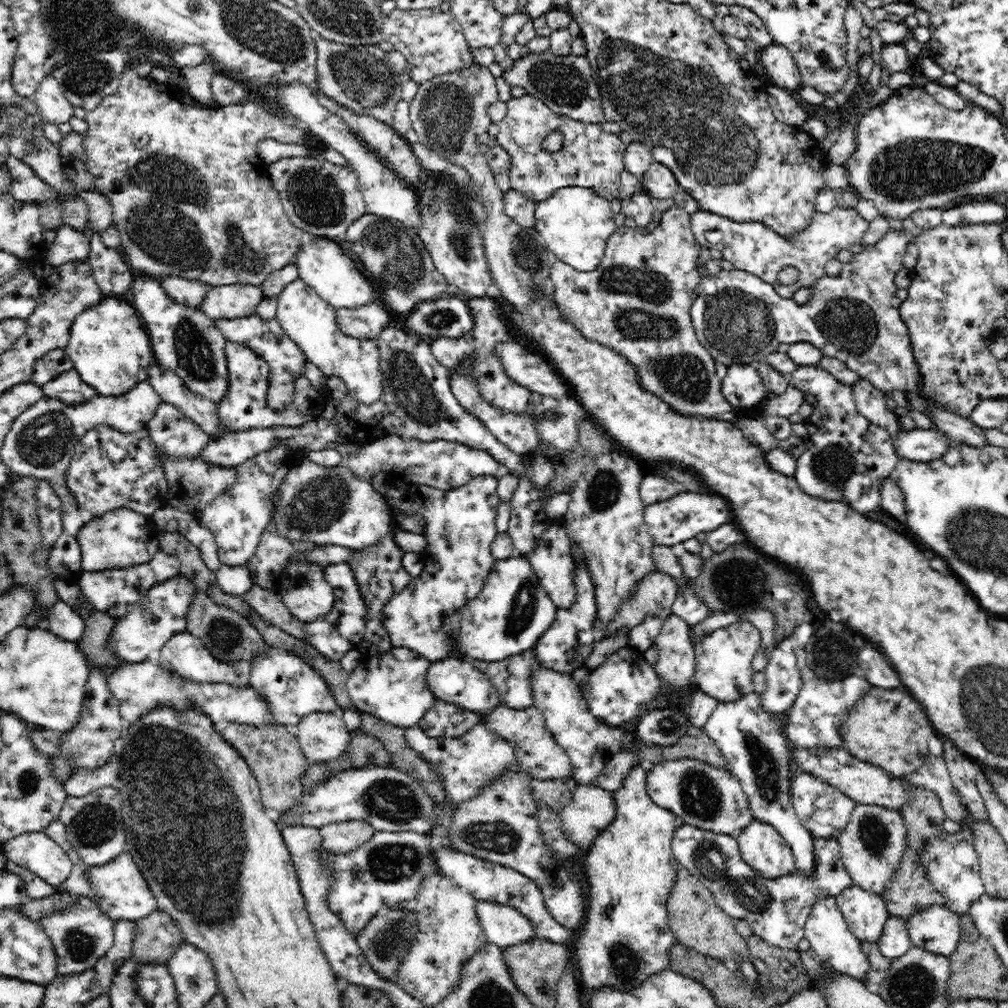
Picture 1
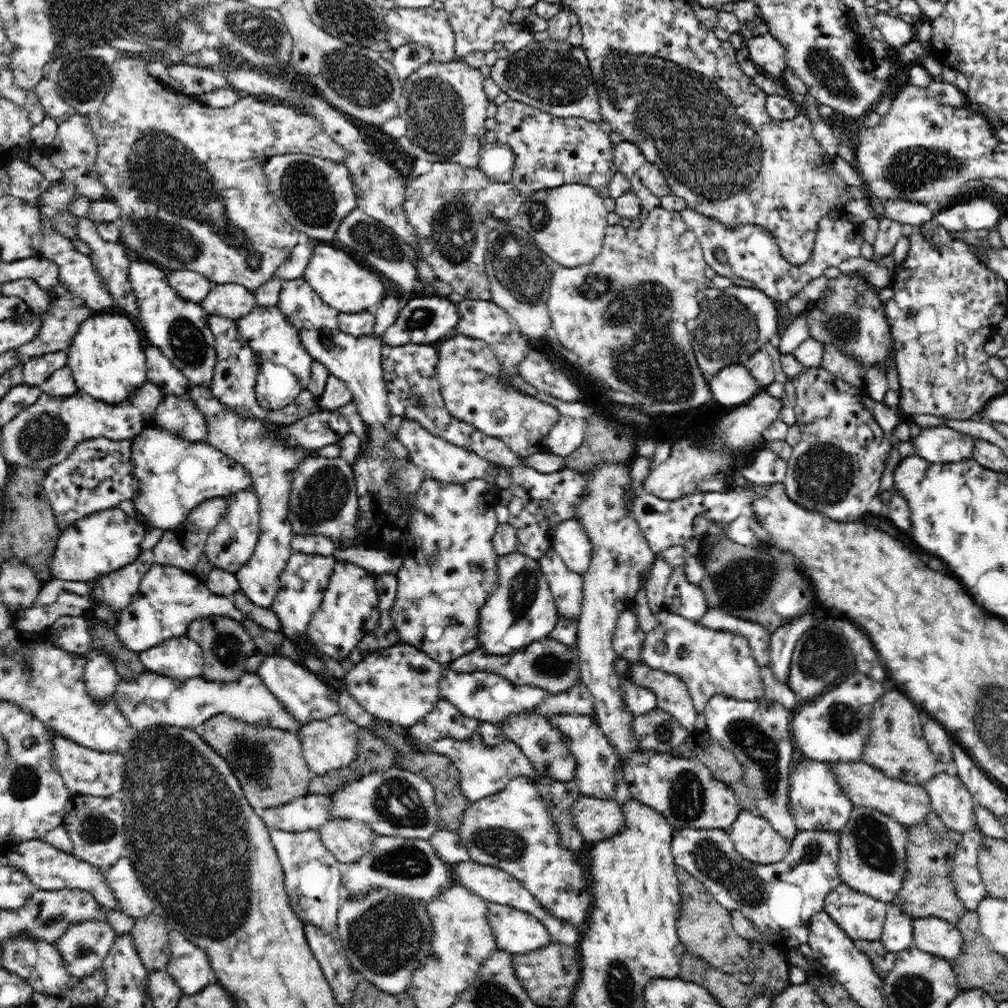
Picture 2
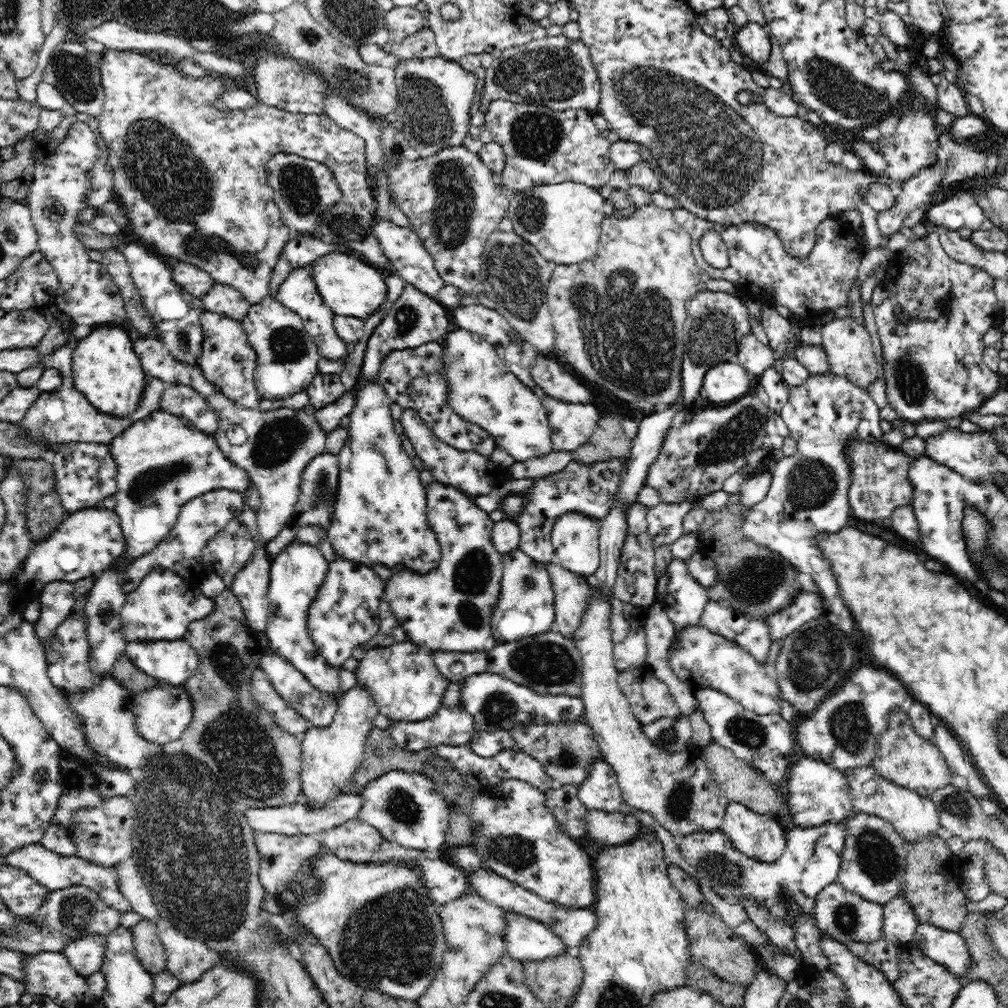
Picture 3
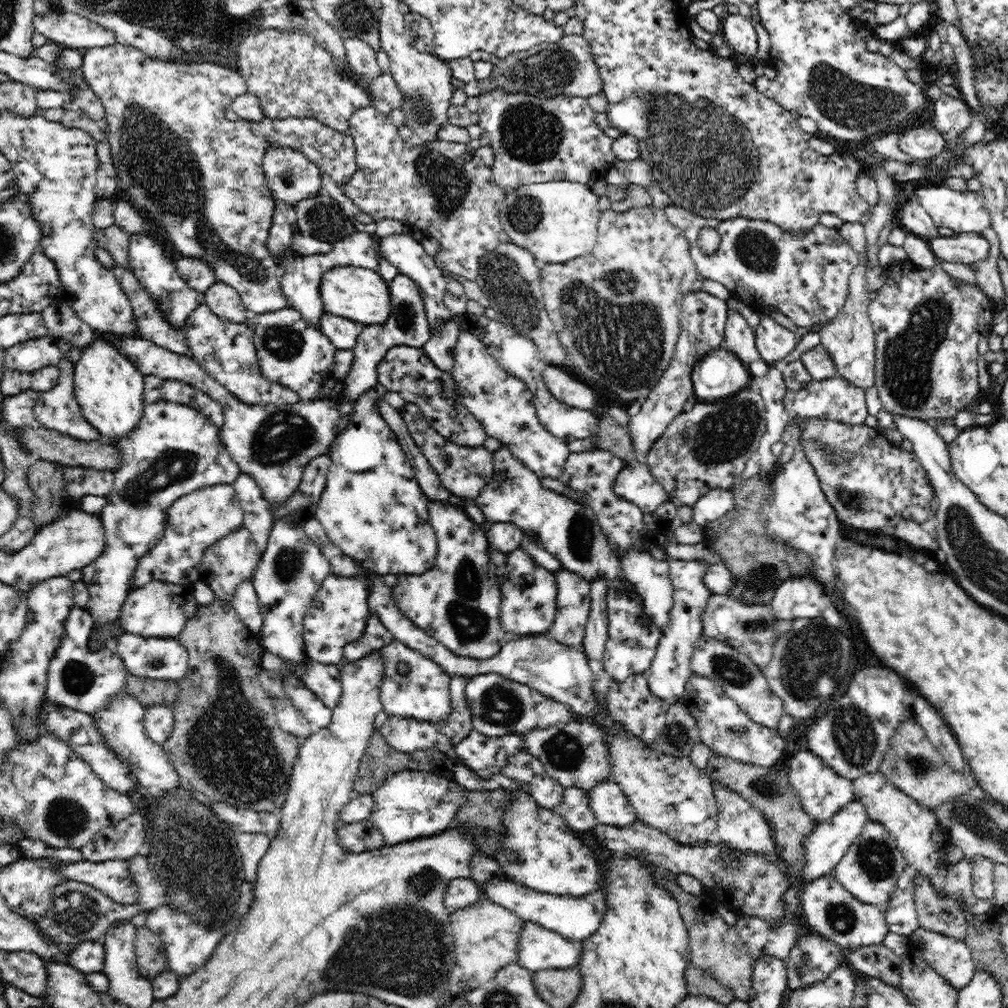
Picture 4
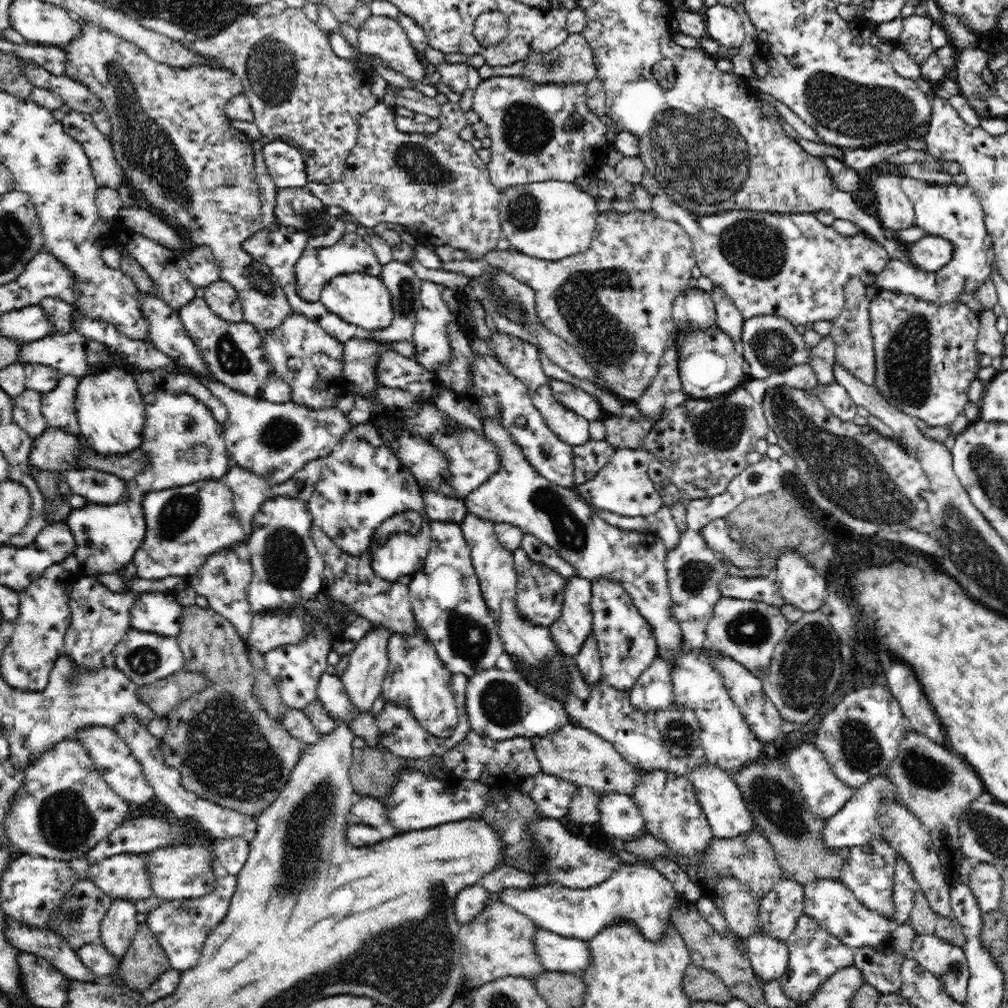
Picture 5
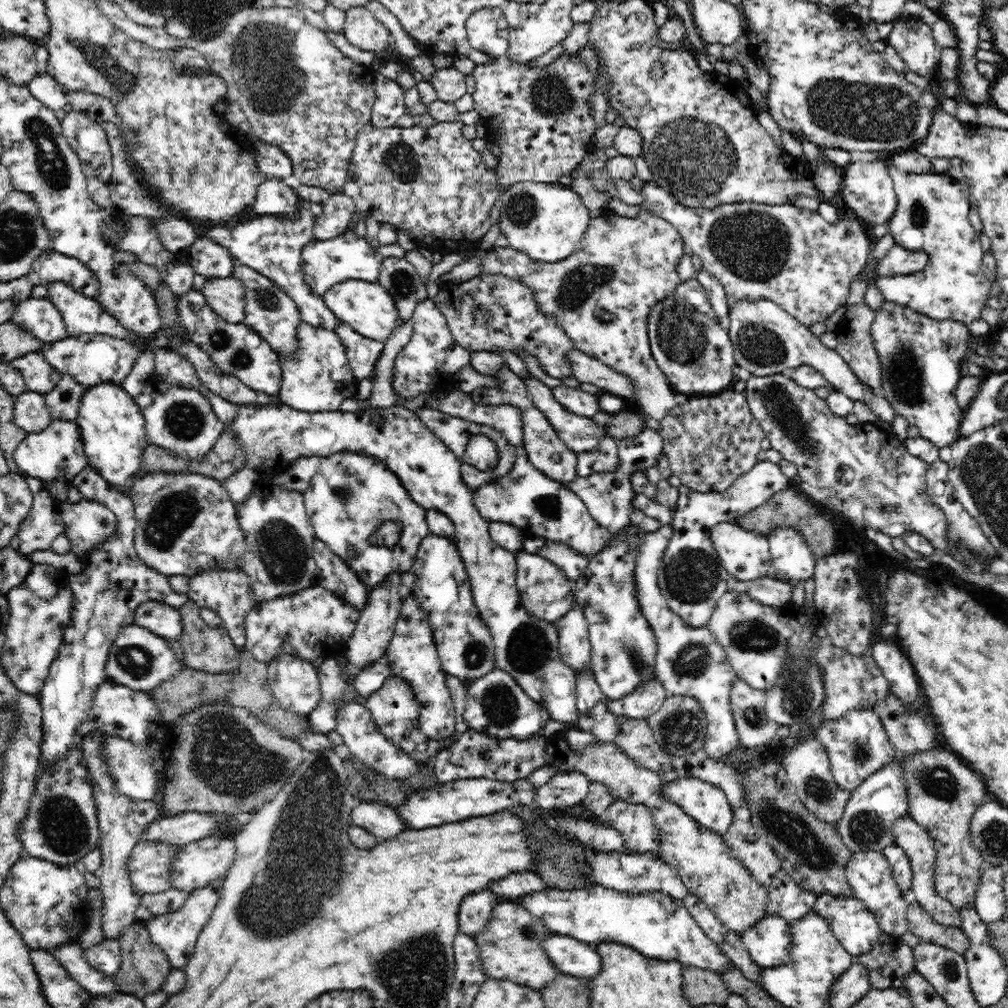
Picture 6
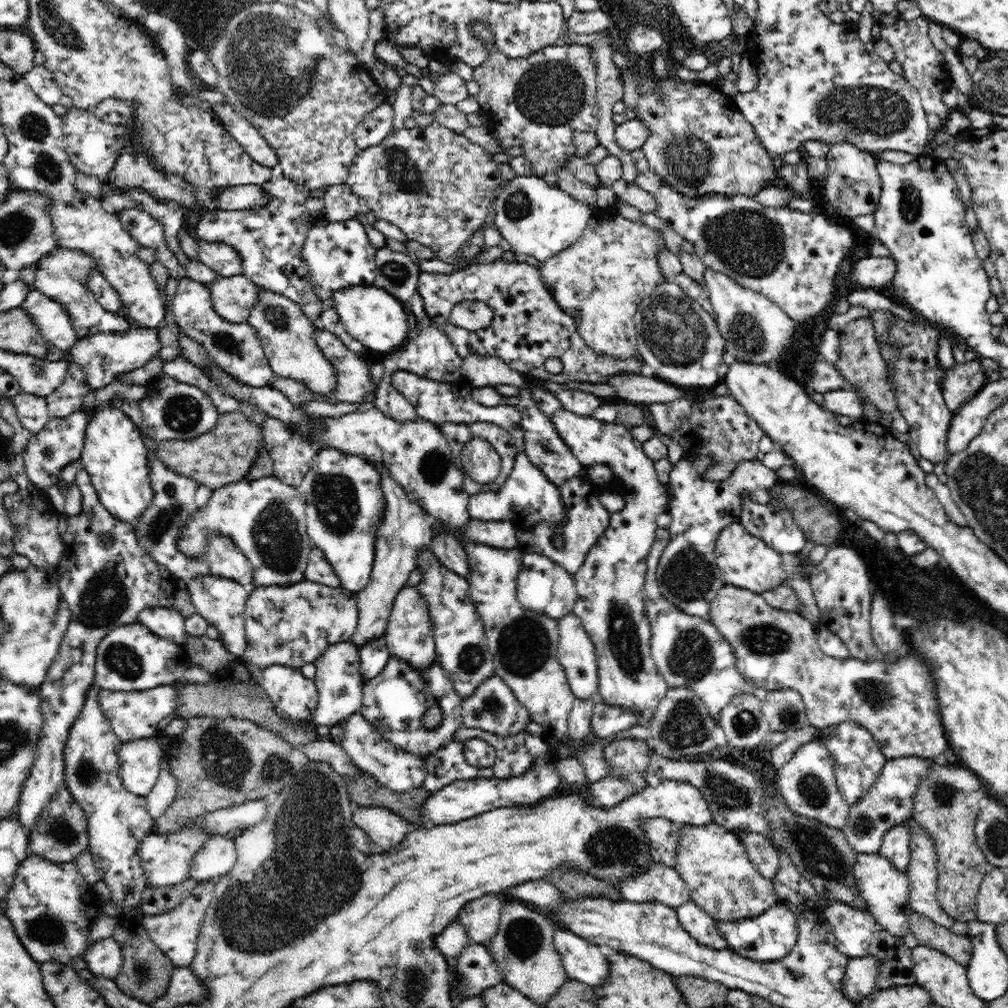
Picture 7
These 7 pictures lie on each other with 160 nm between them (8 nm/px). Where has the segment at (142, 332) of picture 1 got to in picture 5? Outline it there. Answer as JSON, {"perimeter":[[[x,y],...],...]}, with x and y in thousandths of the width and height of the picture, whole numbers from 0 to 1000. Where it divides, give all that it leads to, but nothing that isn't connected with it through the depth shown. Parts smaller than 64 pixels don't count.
{"perimeter":[[[119,363],[99,365],[99,368],[78,375],[74,392],[74,409],[83,441],[103,453],[125,451],[139,444],[145,405],[133,372]]]}

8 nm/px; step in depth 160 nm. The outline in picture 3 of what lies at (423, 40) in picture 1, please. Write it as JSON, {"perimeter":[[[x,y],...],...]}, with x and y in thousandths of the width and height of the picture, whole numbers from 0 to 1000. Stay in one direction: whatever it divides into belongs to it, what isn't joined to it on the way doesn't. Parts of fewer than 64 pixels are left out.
{"perimeter":[[[407,6],[391,7],[386,12],[382,12],[382,23],[388,43],[396,45],[404,36],[419,27],[427,29],[424,16],[423,12],[416,12]]]}

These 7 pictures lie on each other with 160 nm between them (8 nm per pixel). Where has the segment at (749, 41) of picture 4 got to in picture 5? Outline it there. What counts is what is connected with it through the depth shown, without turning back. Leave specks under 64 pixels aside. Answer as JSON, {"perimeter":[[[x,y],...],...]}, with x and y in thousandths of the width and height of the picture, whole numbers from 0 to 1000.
{"perimeter":[[[716,4],[698,7],[697,11],[700,14],[701,37],[722,48],[735,46],[740,31],[737,27],[737,17],[732,12]]]}

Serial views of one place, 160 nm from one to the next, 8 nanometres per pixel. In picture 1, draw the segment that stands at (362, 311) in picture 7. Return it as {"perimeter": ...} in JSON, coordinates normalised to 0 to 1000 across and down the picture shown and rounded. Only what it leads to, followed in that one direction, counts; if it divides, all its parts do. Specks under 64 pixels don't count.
{"perimeter":[[[312,235],[308,242],[294,250],[291,260],[296,267],[297,276],[332,307],[357,306],[373,296],[373,288],[369,285],[371,281],[363,277],[362,269],[354,257],[345,255],[334,238]]]}

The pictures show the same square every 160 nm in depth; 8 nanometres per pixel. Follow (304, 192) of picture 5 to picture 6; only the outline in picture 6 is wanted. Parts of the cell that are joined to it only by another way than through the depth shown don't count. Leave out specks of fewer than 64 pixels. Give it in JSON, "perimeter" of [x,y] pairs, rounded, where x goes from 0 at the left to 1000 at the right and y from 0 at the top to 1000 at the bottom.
{"perimeter":[[[266,177],[256,185],[253,197],[247,202],[250,213],[271,212],[279,216],[296,218],[297,194],[293,188],[277,178]]]}

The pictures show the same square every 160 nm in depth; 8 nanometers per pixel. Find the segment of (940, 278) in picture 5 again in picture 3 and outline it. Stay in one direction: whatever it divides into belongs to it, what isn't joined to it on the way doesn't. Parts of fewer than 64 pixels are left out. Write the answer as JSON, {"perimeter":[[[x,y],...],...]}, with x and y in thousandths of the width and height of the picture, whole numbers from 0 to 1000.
{"perimeter":[[[956,189],[946,190],[940,196],[929,199],[920,209],[921,219],[943,229],[950,229],[952,226],[967,229],[978,218],[974,206]]]}

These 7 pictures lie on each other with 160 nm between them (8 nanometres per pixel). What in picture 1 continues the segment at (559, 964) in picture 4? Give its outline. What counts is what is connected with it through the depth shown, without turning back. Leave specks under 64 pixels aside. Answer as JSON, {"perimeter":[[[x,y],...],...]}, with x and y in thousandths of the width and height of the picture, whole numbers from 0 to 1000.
{"perimeter":[[[474,894],[472,907],[483,936],[495,938],[497,941],[534,931],[527,914],[506,899]]]}

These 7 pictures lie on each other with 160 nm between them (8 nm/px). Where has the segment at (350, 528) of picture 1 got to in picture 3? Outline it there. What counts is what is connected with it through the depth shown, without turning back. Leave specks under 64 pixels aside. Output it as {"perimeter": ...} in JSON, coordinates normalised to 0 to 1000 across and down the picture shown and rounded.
{"perimeter":[[[317,450],[302,464],[300,479],[298,480],[298,493],[293,500],[290,512],[285,516],[284,520],[277,526],[277,529],[264,540],[264,551],[266,553],[274,553],[278,546],[282,546],[282,542],[289,540],[290,536],[295,534],[295,528],[301,522],[315,521],[325,524],[328,521],[328,510],[332,501],[332,490],[335,486],[335,478],[337,478],[335,452],[331,450]]]}

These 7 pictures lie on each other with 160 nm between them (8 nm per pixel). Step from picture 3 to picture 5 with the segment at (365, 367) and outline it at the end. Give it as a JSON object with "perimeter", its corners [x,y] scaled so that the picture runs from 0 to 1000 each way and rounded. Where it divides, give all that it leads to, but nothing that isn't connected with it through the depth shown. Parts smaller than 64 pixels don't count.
{"perimeter":[[[389,257],[385,262],[378,265],[376,275],[388,290],[389,304],[391,314],[385,325],[379,327],[368,328],[368,334],[363,336],[371,336],[377,340],[388,340],[409,337],[409,330],[412,324],[414,310],[418,304],[418,284],[420,278],[417,277],[406,262],[399,261],[393,257]]]}

